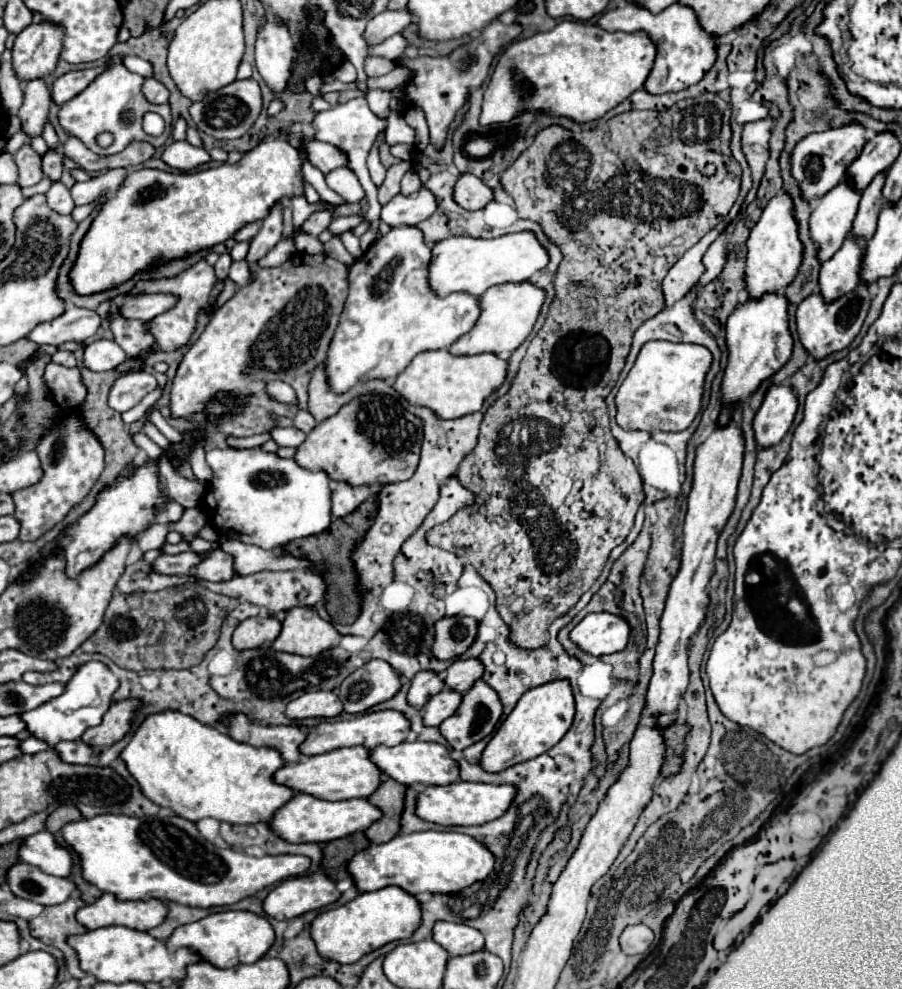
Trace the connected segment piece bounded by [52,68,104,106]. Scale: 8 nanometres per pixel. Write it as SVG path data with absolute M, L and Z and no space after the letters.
M90 68L90 70L74 70L60 78L56 78L52 86L52 102L62 106L68 100L72 100L76 94L80 94L104 68Z

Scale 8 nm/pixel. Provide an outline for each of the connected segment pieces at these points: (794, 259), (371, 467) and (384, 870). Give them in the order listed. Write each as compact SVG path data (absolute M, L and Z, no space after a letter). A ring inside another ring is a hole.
M788 192L774 196L764 208L758 224L752 228L748 238L748 260L746 260L746 286L752 298L760 298L764 292L782 292L802 262L802 242L798 240L798 220L794 216L794 200Z
M362 394L344 404L330 420L320 422L306 440L298 446L294 460L308 470L324 470L332 480L344 480L350 484L392 484L408 480L418 466L422 448L422 420L408 412L396 398L386 394Z
M426 830L398 834L390 842L372 844L366 850L354 854L354 858L348 862L348 868L360 892L372 892L394 884L410 894L452 894L484 880L494 870L494 854L468 834Z

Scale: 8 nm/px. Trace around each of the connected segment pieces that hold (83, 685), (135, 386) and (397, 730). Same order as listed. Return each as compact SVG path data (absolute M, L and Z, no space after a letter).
M86 662L76 670L72 680L66 684L62 696L52 698L50 702L30 712L24 712L22 718L30 734L40 740L46 740L50 746L56 746L62 740L78 740L86 732L86 728L98 726L102 722L102 716L108 712L112 704L112 694L116 688L118 688L118 680L108 672L104 664Z
M144 370L122 374L110 388L108 404L116 412L126 412L140 404L140 400L158 386L156 378Z
M380 710L380 712L364 712L358 714L350 720L342 720L342 722L322 722L316 732L310 732L308 738L300 744L300 752L306 756L314 756L314 754L324 754L336 748L344 748L344 746L366 746L366 748L376 748L380 744L386 746L396 746L400 742L406 740L410 732L410 720L398 712L398 710Z

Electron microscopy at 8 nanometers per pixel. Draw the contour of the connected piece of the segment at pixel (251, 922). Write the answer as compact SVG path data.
M226 910L226 912L208 914L206 918L194 922L194 924L176 928L174 934L166 940L166 946L170 950L186 946L186 948L198 952L206 962L210 962L218 968L254 964L270 950L272 944L274 944L274 928L268 922L268 918L258 916L254 912L246 912L246 910Z

